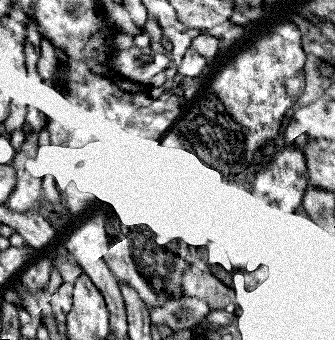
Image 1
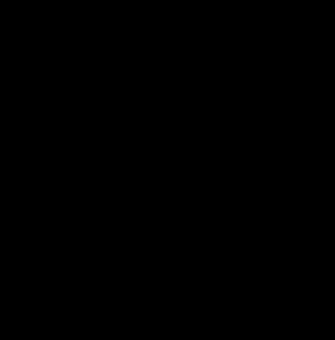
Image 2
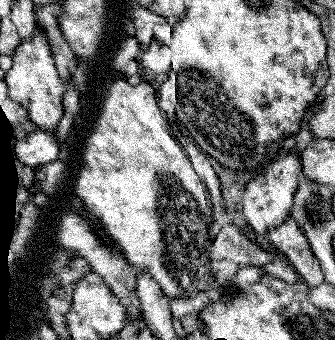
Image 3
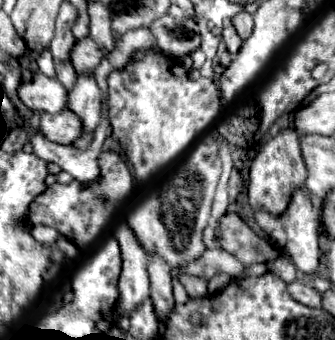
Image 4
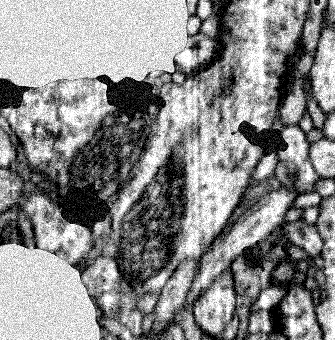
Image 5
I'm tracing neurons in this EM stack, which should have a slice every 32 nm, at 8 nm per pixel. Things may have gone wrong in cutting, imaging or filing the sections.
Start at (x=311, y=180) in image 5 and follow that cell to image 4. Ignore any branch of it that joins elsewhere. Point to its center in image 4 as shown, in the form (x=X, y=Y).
(x=86, y=103)

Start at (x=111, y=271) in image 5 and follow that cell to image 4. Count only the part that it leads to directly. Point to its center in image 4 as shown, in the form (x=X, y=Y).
(x=239, y=240)

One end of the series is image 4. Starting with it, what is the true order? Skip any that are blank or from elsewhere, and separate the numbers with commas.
4, 1, 3, 5

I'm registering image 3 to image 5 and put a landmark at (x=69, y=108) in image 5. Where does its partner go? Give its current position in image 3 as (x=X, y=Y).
(x=255, y=76)

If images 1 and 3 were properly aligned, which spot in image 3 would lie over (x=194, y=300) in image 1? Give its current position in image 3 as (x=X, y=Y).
(x=226, y=262)

